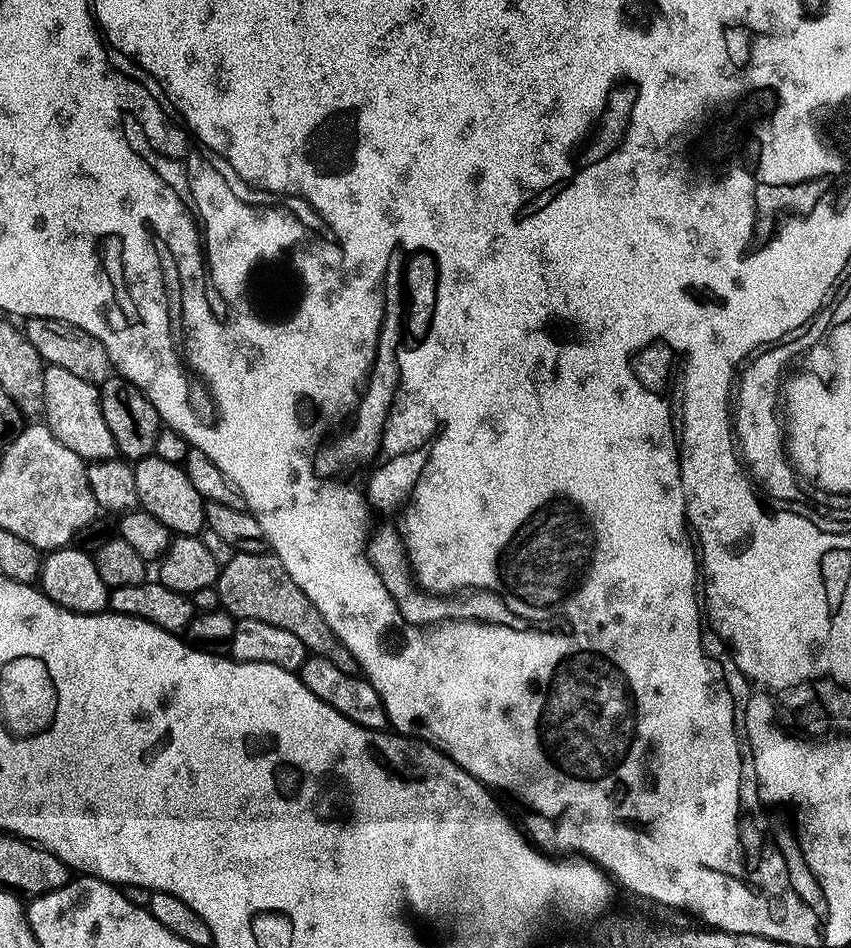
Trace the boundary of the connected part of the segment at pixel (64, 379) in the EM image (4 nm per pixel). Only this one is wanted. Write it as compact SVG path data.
M62 366L45 367L42 416L54 438L58 438L62 446L70 446L85 462L110 460L117 455L114 434L110 434L110 426L102 416L99 387L82 382L82 378L70 374L70 370L62 370Z

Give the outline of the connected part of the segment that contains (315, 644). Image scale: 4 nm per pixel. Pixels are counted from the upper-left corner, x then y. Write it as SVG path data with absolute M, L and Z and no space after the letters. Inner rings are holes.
M263 552L233 554L230 562L226 562L221 567L215 587L218 590L221 608L235 616L237 620L270 622L270 626L279 626L282 630L290 630L290 634L296 635L302 641L302 646L306 646L311 655L321 656L334 662L334 666L338 666L338 670L351 676L360 672L358 658L354 658L354 654L350 654L350 650L346 650L346 646L340 641L338 634L334 634L334 630L330 630L326 618L322 618L322 614L318 614L318 606L314 606L314 602L310 602L310 598L306 598L306 594L302 594L302 590L298 590L298 582L294 582L294 578L290 578L290 574L286 574L286 566L282 566L282 562L276 556Z

